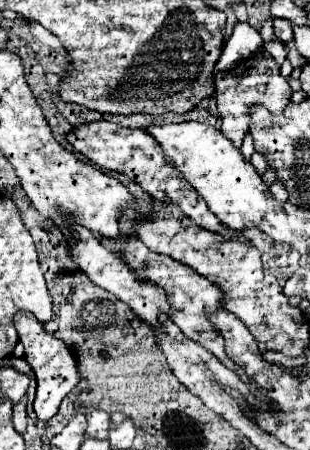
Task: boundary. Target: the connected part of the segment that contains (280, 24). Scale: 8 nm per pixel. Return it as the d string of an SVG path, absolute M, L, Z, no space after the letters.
M273 18L273 28L275 28L275 38L281 42L291 42L293 40L293 24L285 18Z

